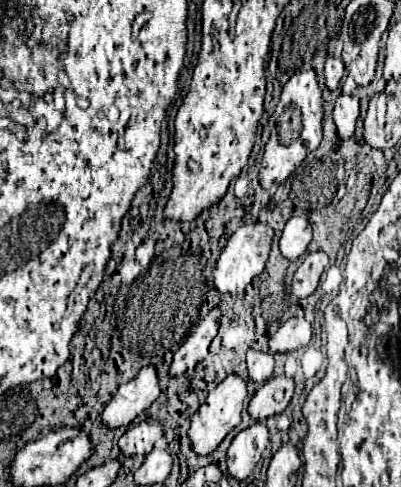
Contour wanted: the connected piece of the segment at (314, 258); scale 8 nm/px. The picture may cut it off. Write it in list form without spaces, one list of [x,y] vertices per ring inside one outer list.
[[[309,252],[303,260],[303,264],[297,268],[291,280],[291,292],[297,298],[307,298],[315,292],[319,278],[327,266],[327,254],[325,252]]]

